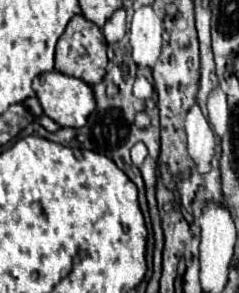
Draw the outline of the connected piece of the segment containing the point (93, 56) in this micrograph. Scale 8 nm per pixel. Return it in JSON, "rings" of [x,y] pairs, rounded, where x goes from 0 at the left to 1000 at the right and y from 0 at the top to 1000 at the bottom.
{"rings":[[[305,55],[238,143],[230,239],[314,259],[314,266],[364,280],[372,294],[397,294],[439,259],[439,232],[448,232],[448,184],[439,177],[448,177],[448,143],[431,130],[423,96],[406,96],[389,75],[356,68],[347,55]]]}

